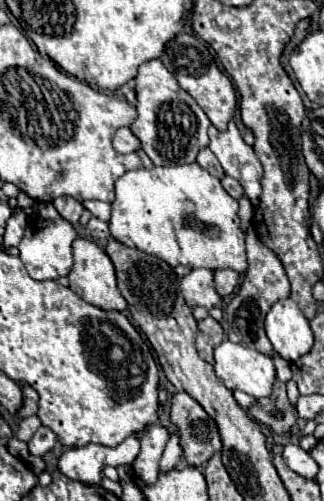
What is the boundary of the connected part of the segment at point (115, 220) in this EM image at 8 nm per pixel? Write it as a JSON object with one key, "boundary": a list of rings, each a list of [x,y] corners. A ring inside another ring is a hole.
{"boundary":[[[196,162],[178,164],[168,168],[138,168],[126,172],[116,182],[116,200],[112,202],[110,216],[110,234],[146,254],[154,254],[168,262],[170,266],[188,266],[188,268],[232,268],[240,274],[246,272],[246,250],[244,250],[244,232],[240,230],[238,220],[238,200],[232,198],[220,184],[218,178],[210,176]]]}

